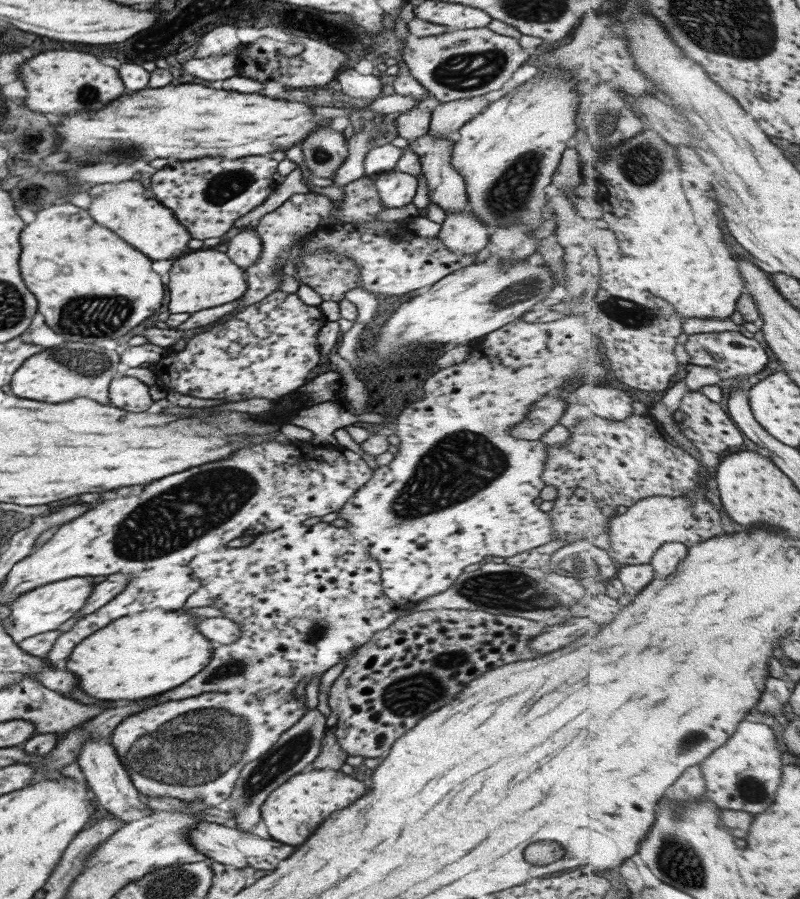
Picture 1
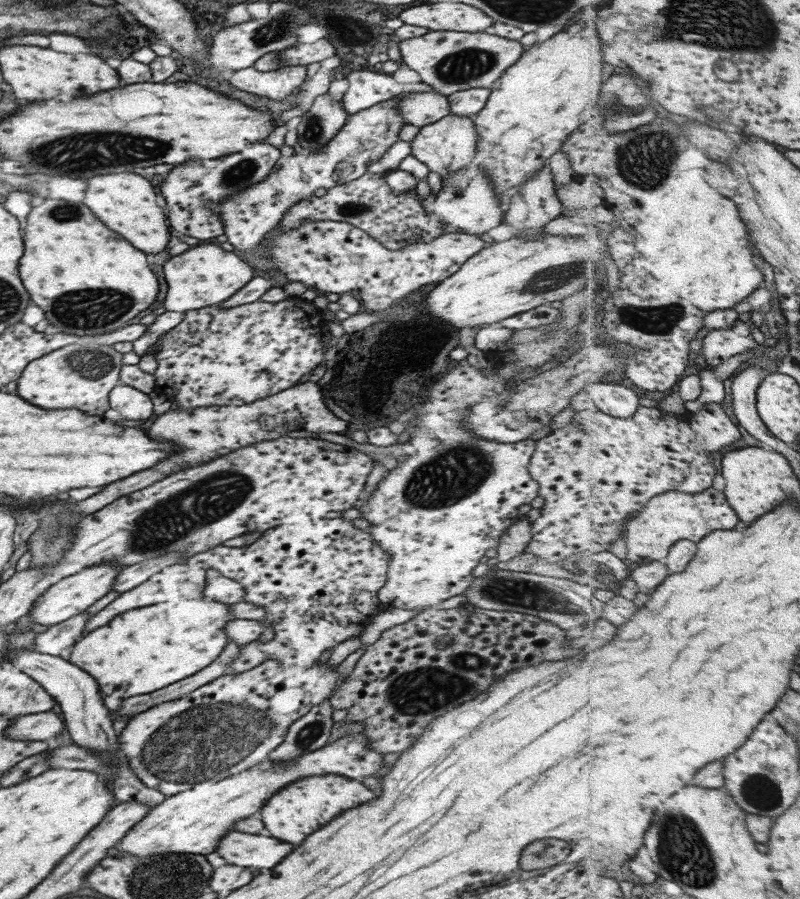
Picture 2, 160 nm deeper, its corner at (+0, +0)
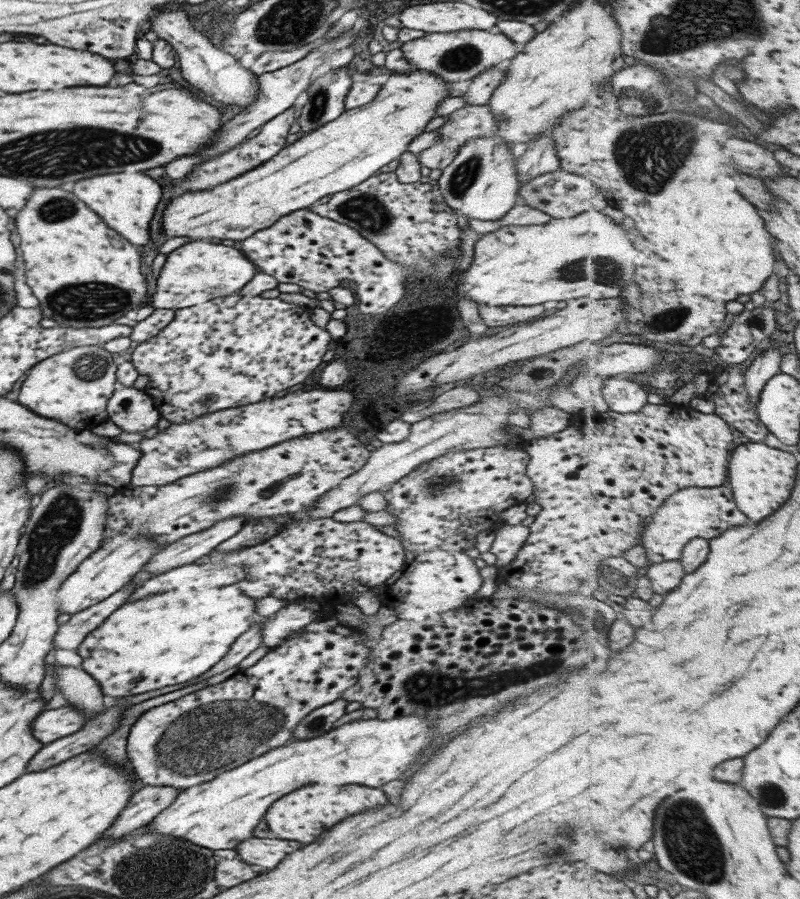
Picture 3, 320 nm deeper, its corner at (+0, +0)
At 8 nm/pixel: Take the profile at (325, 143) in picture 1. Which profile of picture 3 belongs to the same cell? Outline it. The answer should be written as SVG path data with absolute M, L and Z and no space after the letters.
M347 67L331 69L315 78L299 104L299 132L309 134L343 114L344 98L351 83Z

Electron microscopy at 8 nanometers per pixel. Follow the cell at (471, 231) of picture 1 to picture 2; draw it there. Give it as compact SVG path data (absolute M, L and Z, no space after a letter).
M475 162L467 163L463 168L451 171L445 180L441 180L441 190L435 195L435 204L445 216L445 225L459 228L461 233L481 234L495 228L502 222L504 207L493 192L489 178L485 178L482 168Z

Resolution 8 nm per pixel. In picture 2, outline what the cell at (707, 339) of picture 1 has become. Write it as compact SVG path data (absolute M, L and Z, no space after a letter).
M738 320L731 328L709 331L709 333L703 338L703 347L701 350L708 366L719 366L723 361L729 360L730 358L733 358L733 356L745 354L745 352L749 352L751 348L755 348L757 342L753 340L753 332L751 332L751 328L754 327L755 324L750 320L748 322Z

